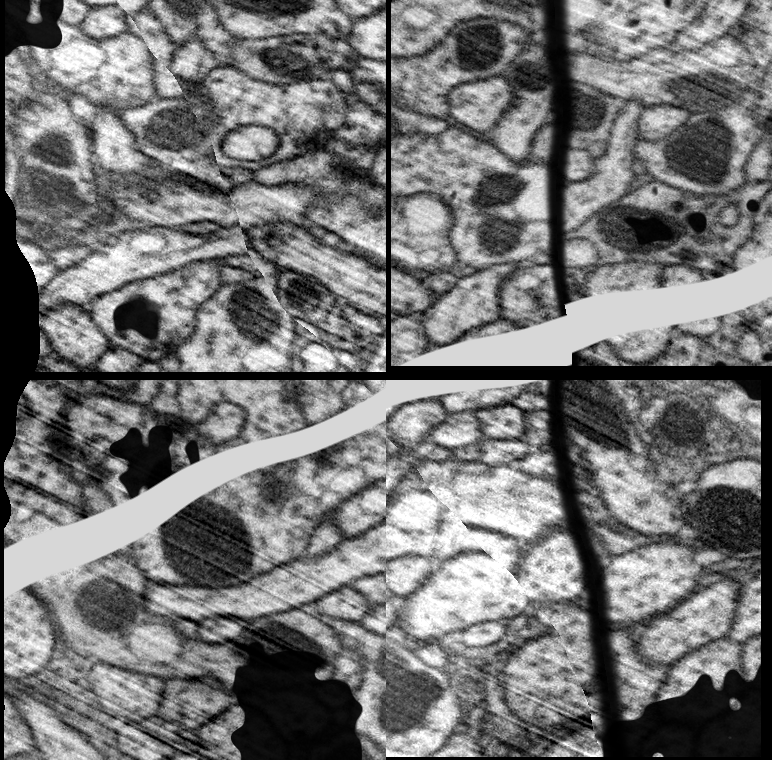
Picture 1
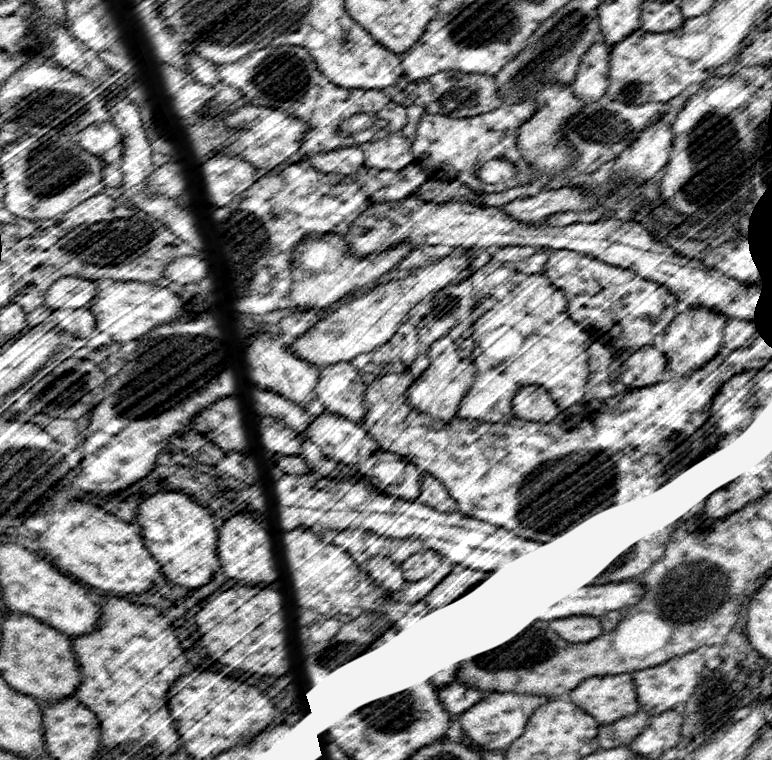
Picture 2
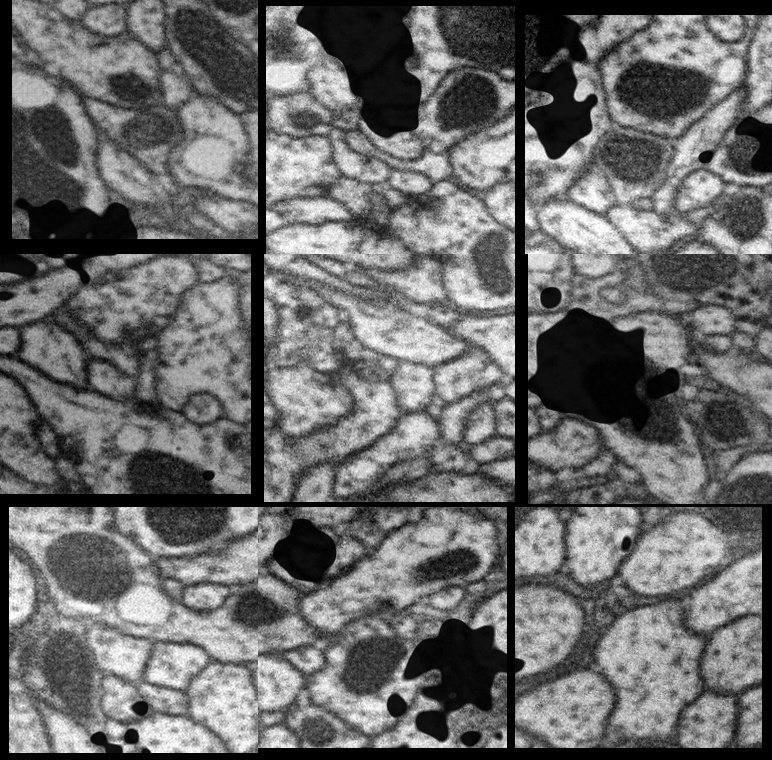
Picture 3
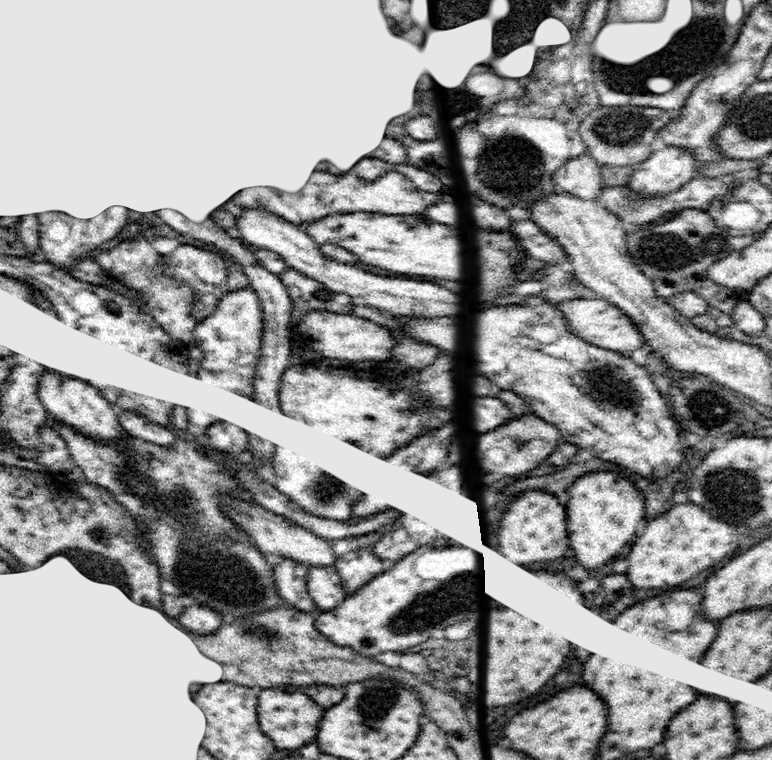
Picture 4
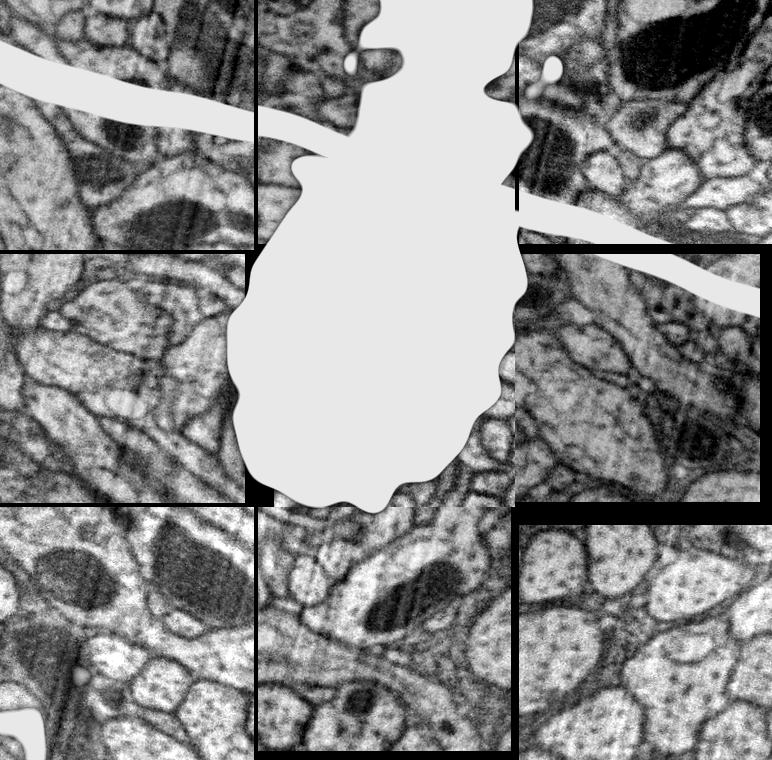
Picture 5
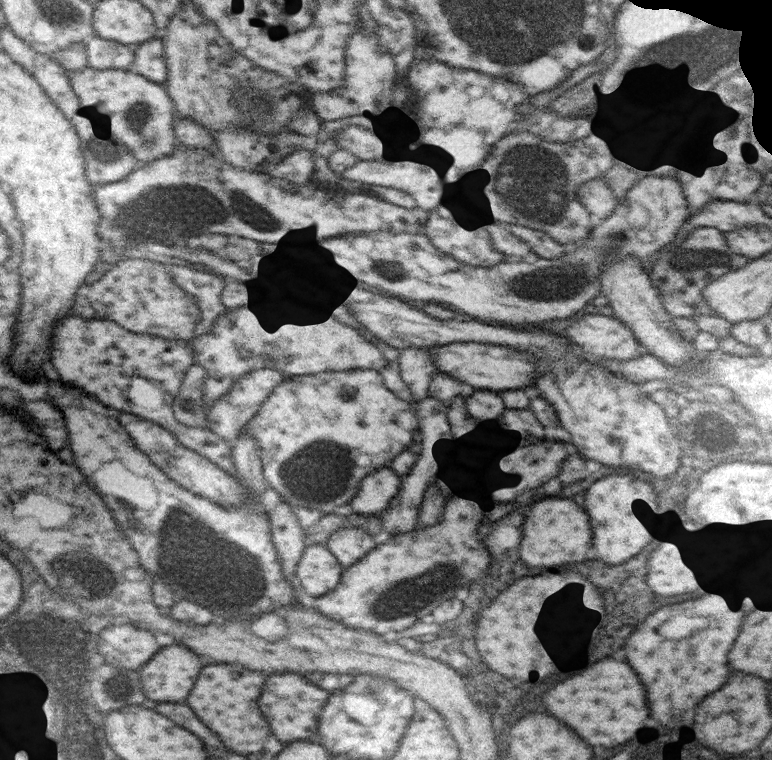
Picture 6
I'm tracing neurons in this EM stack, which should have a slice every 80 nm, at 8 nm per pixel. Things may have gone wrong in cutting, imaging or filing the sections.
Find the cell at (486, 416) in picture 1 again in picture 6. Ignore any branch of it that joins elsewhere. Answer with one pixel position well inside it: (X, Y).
(521, 423)

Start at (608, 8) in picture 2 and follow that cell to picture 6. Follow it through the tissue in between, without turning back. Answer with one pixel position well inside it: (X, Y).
(150, 63)

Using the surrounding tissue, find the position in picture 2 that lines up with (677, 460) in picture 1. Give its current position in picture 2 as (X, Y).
(68, 420)

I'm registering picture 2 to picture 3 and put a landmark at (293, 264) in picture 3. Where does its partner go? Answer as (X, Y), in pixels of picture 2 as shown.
(456, 254)

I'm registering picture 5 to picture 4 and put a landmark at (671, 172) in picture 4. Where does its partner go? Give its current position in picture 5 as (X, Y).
(686, 169)

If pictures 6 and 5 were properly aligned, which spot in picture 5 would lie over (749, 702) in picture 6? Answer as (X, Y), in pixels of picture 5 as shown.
(752, 723)

